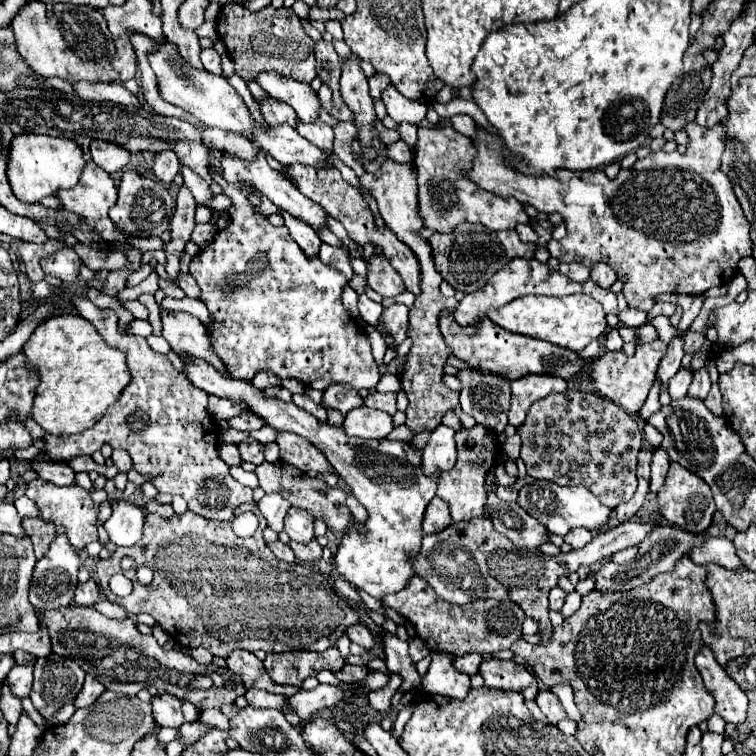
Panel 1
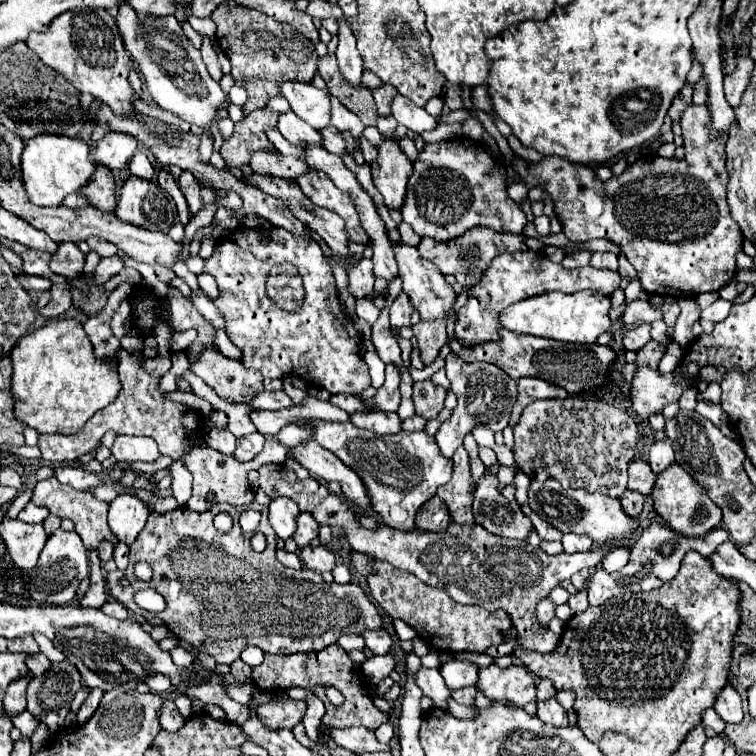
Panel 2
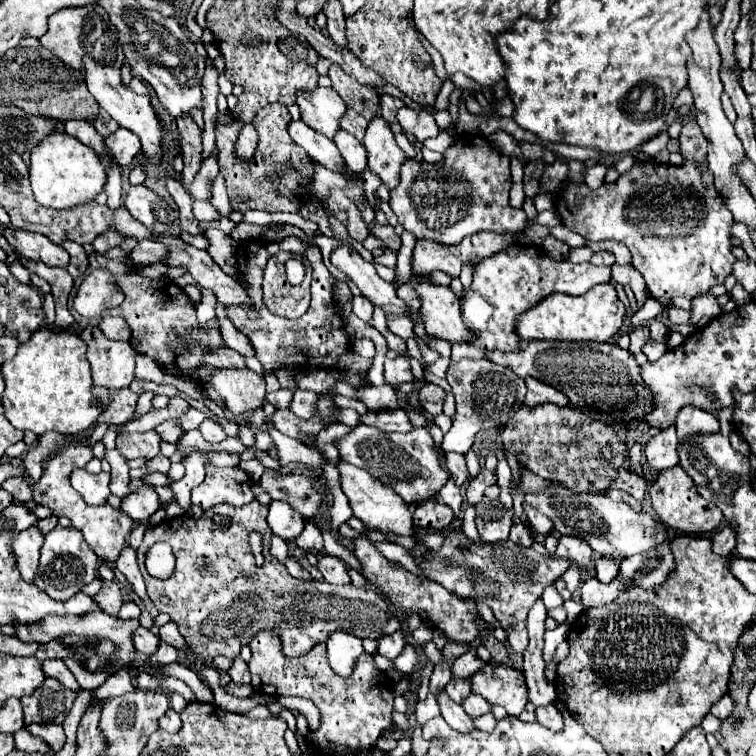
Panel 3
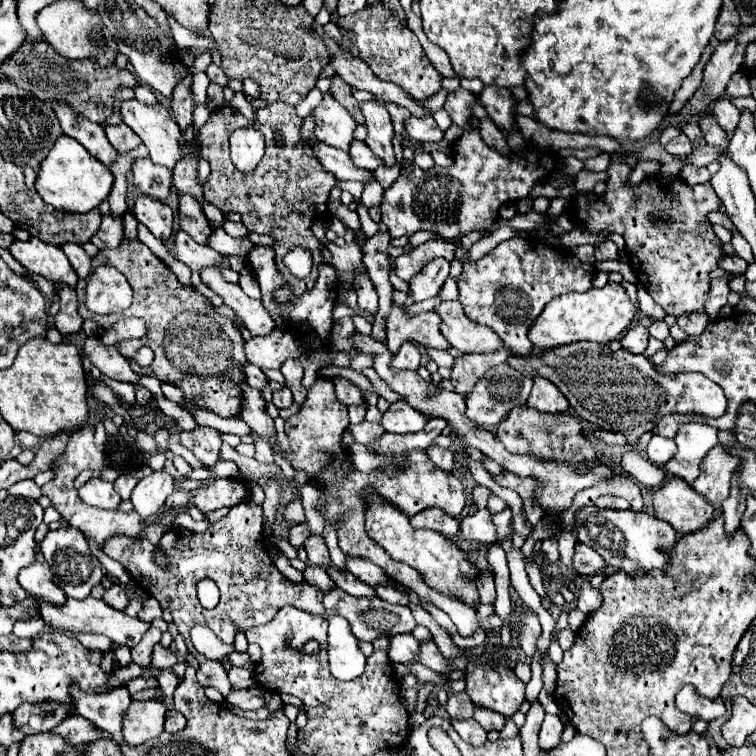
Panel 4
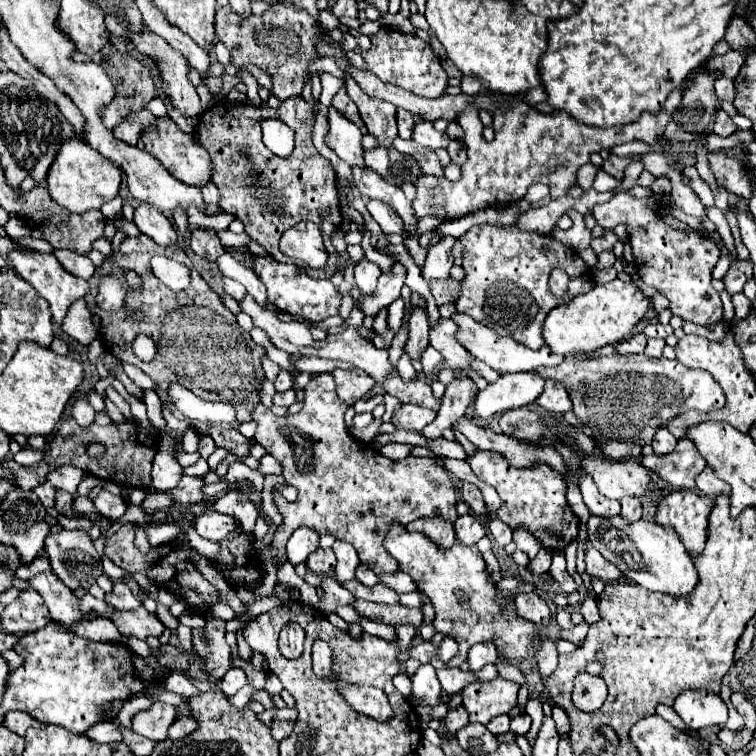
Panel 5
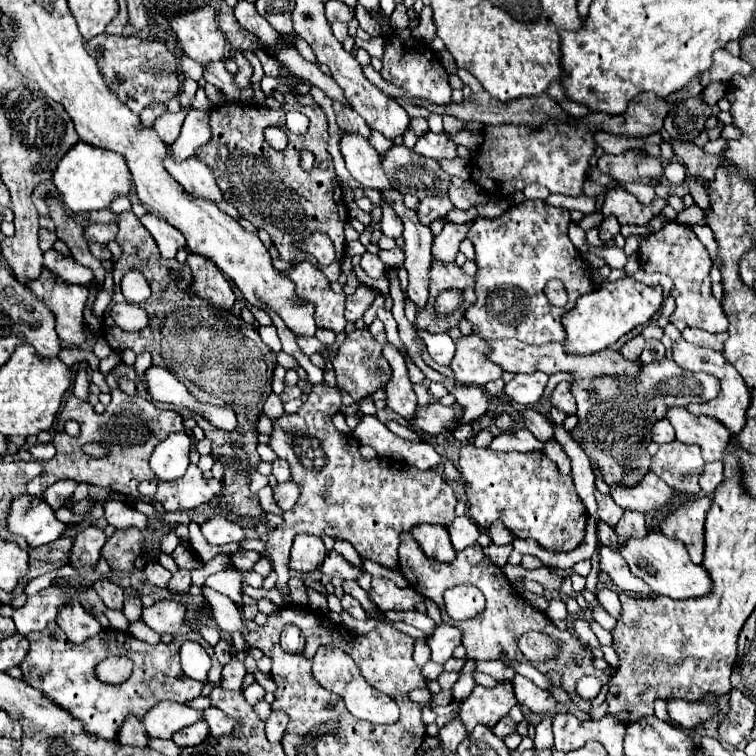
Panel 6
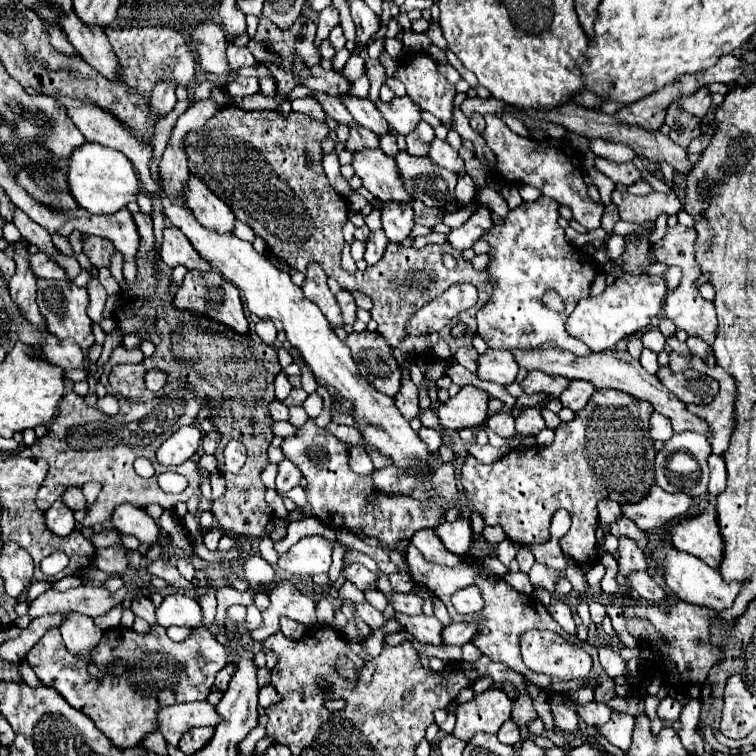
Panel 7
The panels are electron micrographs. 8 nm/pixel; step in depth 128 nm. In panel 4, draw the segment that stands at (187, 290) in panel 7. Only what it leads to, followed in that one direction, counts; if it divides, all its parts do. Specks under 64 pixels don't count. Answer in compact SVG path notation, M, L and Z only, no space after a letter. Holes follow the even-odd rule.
M182 194L180 196L180 228L188 232L198 244L208 244L212 228L202 212L202 206L196 198Z

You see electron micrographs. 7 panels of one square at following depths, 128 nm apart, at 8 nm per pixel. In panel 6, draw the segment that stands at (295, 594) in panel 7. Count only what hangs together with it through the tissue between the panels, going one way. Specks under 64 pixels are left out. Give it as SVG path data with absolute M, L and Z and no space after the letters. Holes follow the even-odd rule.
M326 384L312 386L310 398L304 402L298 414L284 414L282 418L274 420L270 448L278 454L278 458L284 458L286 462L290 462L292 480L302 490L294 508L290 512L284 512L284 524L270 532L266 540L268 552L262 552L262 556L268 556L274 564L274 572L278 574L276 588L280 590L284 598L284 606L292 606L292 608L304 606L302 602L292 600L288 592L288 580L290 580L288 552L290 552L290 546L296 534L314 534L314 536L328 534L332 538L348 540L354 544L354 548L358 550L362 558L370 558L386 568L396 568L398 566L398 544L404 532L410 532L416 524L422 524L422 522L446 526L454 520L454 508L456 508L454 492L446 484L446 480L434 470L418 470L406 462L400 462L394 458L380 458L380 456L370 462L362 460L358 452L358 440L344 436L330 422L330 414L336 414L340 404L342 404L340 392L336 388L330 388Z

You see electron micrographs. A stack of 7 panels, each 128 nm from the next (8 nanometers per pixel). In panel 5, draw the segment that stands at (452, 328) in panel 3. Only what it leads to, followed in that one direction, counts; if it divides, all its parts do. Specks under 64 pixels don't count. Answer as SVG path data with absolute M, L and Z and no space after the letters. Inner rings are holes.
M454 314L452 320L458 324L458 334L456 338L466 346L468 352L472 352L474 358L486 362L490 368L494 368L500 374L512 374L512 372L532 372L540 366L558 366L564 362L564 356L556 356L554 352L550 352L548 346L542 346L540 350L530 350L528 346L512 340L510 336L498 336L492 328L478 324L476 320L472 320L470 316L464 314Z

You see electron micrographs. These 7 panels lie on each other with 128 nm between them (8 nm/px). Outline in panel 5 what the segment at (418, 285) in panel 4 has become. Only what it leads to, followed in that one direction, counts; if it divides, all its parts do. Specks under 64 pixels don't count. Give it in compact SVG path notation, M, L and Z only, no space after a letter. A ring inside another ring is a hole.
M442 236L436 244L428 246L428 256L424 262L424 280L444 280L450 276L450 268L454 266L454 256L452 256L452 246L456 244L454 236Z

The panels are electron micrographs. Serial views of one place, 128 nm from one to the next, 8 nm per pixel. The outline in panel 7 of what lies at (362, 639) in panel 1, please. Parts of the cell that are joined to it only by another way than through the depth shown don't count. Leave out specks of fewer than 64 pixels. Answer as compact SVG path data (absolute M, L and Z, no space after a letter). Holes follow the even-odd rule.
M452 622L444 628L444 642L462 646L462 644L470 642L470 638L476 632L478 632L478 622L458 622L458 624Z

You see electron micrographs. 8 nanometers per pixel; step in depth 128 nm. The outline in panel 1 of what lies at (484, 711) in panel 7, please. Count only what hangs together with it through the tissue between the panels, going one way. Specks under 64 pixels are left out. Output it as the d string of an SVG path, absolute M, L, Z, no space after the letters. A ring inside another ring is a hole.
M484 660L480 664L480 674L488 688L514 690L520 692L524 700L534 700L538 694L536 676L512 660Z

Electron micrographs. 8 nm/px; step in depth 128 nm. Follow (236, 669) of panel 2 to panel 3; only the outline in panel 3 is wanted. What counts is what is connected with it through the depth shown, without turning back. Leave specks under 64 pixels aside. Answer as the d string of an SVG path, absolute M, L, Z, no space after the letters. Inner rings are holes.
M237 656L232 664L232 668L228 670L230 678L234 682L242 682L242 684L250 684L250 672L248 672L248 664L242 660L242 656Z

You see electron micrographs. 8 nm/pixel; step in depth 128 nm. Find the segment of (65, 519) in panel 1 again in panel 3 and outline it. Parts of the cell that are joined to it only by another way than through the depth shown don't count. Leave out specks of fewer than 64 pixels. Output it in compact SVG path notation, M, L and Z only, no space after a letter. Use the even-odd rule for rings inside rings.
M80 440L80 444L68 444L64 446L64 452L56 452L56 456L52 456L44 468L44 476L40 478L40 482L34 484L34 502L48 506L54 516L66 516L70 518L72 526L82 530L86 542L90 544L90 548L96 552L96 556L102 562L114 564L116 558L120 556L122 548L128 544L128 536L134 528L132 518L124 516L120 510L114 510L110 504L102 504L102 506L88 506L82 496L70 486L68 476L78 470L78 468L86 468L86 464L94 458L92 448L88 446L88 442Z

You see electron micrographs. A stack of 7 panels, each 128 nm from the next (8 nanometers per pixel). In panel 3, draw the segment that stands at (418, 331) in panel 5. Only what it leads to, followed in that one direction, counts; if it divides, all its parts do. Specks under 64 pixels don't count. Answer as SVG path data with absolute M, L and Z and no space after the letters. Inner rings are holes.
M396 356L392 360L384 362L384 378L388 384L400 384L414 380L410 370L410 358L408 356Z

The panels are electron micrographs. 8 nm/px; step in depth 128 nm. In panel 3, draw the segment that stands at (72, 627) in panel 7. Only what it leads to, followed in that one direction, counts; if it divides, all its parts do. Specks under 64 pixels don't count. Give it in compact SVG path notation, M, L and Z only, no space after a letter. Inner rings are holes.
M32 526L20 532L12 544L12 550L18 556L18 570L22 578L28 580L30 584L34 584L34 578L38 572L38 558L40 558L42 542L44 542L44 536L38 532L36 526Z

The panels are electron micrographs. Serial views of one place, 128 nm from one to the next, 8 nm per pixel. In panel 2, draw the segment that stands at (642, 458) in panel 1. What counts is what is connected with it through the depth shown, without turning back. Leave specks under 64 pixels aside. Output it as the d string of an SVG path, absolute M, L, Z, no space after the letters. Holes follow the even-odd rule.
M634 460L628 466L628 490L636 490L642 496L648 496L652 492L656 474L650 470L648 462L642 460Z

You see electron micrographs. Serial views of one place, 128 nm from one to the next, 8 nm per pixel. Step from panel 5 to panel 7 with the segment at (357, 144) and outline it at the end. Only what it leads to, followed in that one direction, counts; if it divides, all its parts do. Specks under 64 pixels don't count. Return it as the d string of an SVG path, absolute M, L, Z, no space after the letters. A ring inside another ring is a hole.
M380 148L356 152L352 166L362 178L364 188L382 202L414 202L414 196L404 190L404 180L400 180L400 174L396 172L394 158L386 156Z

